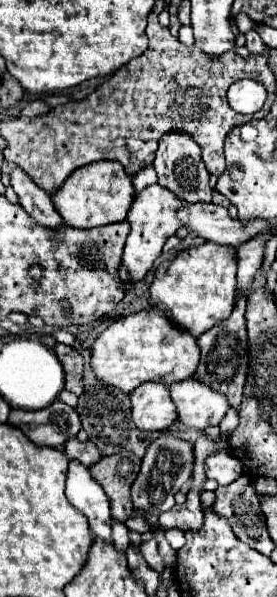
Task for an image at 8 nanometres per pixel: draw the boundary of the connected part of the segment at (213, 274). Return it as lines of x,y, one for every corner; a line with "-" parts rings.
212,242
182,250
172,262
164,262
150,286
152,308
164,312
176,326
194,338
202,336
214,324
226,320
234,310
236,298
236,258
234,248
222,248

